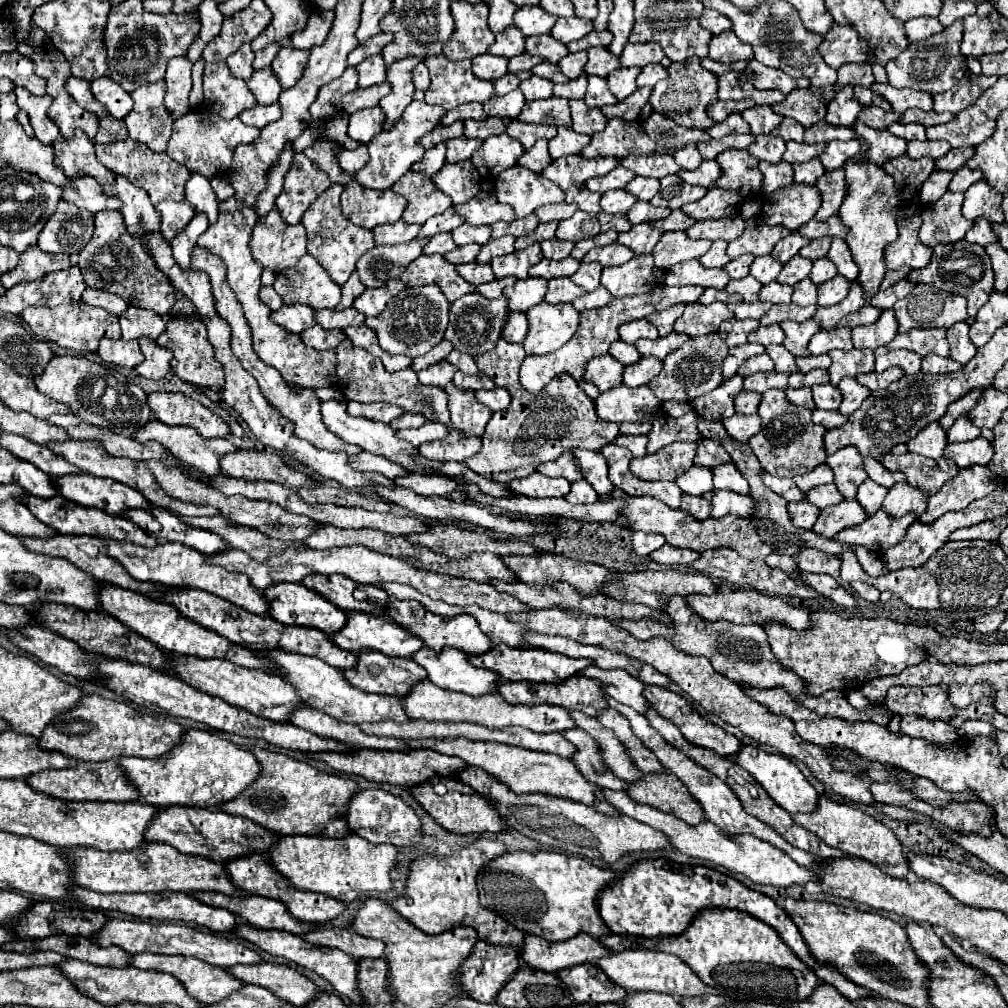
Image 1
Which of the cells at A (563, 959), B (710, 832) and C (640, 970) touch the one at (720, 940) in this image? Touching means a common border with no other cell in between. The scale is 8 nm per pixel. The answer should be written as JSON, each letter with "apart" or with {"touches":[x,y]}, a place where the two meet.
{"A":{"touches":[603,946]},"B":"apart","C":{"touches":[673,954]}}

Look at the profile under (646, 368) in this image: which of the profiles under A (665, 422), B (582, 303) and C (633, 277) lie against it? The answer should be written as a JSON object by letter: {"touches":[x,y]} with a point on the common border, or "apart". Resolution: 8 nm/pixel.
{"A":"apart","B":"apart","C":"apart"}

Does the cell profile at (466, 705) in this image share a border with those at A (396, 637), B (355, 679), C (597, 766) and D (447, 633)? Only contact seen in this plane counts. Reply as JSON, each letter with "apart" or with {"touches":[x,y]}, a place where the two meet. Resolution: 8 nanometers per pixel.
{"A":"apart","B":{"touches":[412,687]},"C":{"touches":[568,728]},"D":"apart"}

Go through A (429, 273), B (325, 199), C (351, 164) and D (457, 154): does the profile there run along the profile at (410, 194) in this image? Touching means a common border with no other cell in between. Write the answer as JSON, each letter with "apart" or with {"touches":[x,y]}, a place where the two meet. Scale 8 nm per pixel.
{"A":"apart","B":"apart","C":"apart","D":"apart"}

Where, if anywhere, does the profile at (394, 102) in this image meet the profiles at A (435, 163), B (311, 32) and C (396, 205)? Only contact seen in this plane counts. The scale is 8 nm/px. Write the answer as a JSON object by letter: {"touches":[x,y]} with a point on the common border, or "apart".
{"A":"apart","B":"apart","C":"apart"}

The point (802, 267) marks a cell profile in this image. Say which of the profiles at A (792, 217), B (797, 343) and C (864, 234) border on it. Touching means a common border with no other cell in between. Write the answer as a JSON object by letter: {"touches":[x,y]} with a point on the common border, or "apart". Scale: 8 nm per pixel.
{"A":"apart","B":"apart","C":"apart"}

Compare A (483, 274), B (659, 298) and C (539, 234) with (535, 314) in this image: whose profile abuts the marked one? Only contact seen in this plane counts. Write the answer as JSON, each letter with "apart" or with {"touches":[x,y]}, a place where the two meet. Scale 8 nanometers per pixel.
{"A":"apart","B":{"touches":[562,344]},"C":"apart"}

